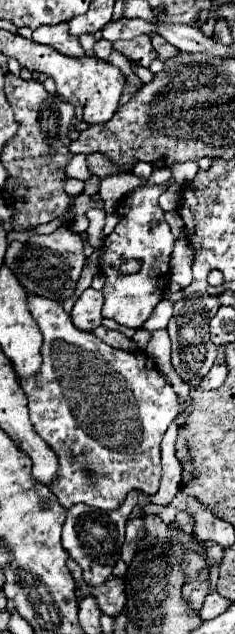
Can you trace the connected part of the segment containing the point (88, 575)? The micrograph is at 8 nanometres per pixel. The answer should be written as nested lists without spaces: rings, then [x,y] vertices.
[[[130,491],[126,495],[126,501],[114,509],[114,511],[102,511],[84,503],[76,503],[72,505],[72,509],[68,509],[66,513],[66,521],[62,527],[62,545],[68,551],[68,555],[82,567],[84,571],[84,581],[90,587],[98,587],[102,585],[110,575],[112,569],[120,557],[120,549],[124,545],[124,525],[132,513],[132,509],[136,507],[138,501],[138,493]]]

